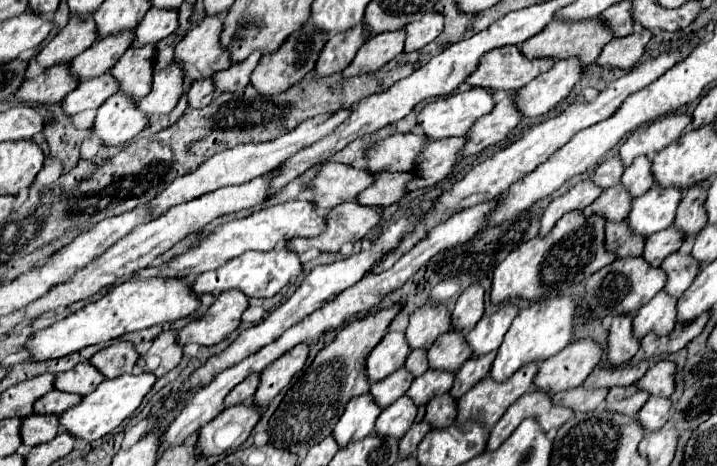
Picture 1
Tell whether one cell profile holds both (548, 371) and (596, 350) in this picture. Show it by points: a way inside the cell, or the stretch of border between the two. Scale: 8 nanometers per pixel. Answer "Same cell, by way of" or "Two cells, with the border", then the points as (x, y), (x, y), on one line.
Same cell, by way of (550, 367)

